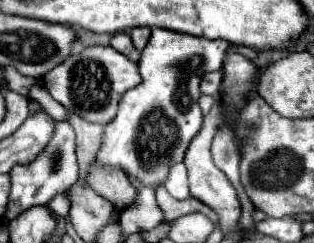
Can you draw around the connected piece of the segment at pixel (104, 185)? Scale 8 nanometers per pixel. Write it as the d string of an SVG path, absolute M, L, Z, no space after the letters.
M92 162L88 186L92 190L96 190L100 196L108 198L120 212L132 208L136 202L136 188L132 186L132 182L128 180L128 176L122 170L112 170L108 166L98 168Z

